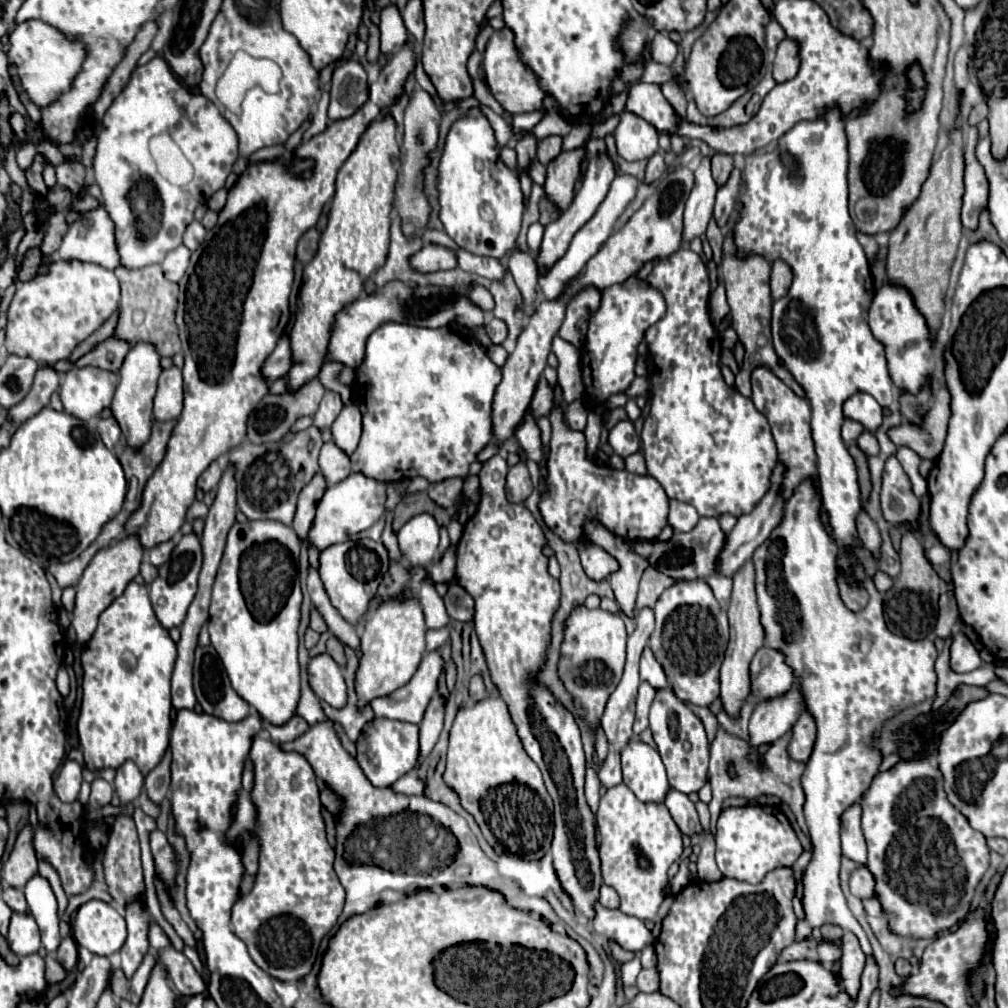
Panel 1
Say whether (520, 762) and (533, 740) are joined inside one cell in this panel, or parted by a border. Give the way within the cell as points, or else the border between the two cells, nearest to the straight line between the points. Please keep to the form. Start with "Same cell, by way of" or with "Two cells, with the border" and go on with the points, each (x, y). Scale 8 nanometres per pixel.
Two cells, with the border (509, 709), (510, 717), (517, 727), (523, 748), (529, 755), (529, 758), (539, 767), (547, 792)

